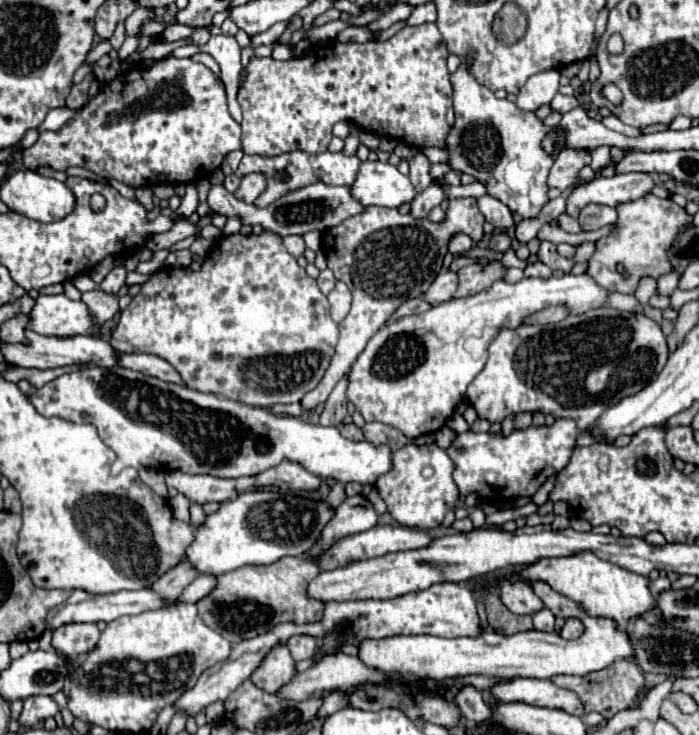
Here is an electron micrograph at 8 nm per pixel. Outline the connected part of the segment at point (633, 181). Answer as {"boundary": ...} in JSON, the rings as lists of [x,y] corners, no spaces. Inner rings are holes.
{"boundary":[[[625,173],[615,177],[597,177],[589,183],[577,185],[569,199],[565,213],[571,217],[579,217],[579,211],[591,203],[615,207],[623,201],[633,201],[647,195],[653,187],[653,177],[647,173]]]}

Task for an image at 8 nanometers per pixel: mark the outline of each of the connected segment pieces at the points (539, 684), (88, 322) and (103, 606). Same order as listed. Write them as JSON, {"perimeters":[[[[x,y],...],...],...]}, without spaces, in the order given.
{"perimeters":[[[[515,677],[507,683],[499,683],[491,689],[493,699],[499,703],[509,701],[523,701],[537,707],[549,707],[549,709],[561,709],[567,713],[573,713],[577,717],[585,715],[585,709],[581,705],[581,699],[571,689],[557,687],[549,679],[529,679],[529,677]]],[[[39,295],[29,313],[29,329],[45,337],[99,337],[101,327],[83,301],[71,301],[65,295]]],[[[141,589],[141,591],[117,591],[117,593],[107,593],[107,595],[101,595],[101,593],[89,593],[89,591],[73,591],[69,595],[67,601],[63,601],[61,605],[57,605],[55,609],[49,611],[49,621],[47,621],[47,629],[57,629],[61,625],[67,625],[67,623],[99,623],[99,621],[113,621],[117,617],[123,617],[123,615],[137,615],[137,613],[143,613],[147,609],[159,609],[163,605],[169,605],[169,601],[163,601],[159,599],[153,591],[149,589]]]]}

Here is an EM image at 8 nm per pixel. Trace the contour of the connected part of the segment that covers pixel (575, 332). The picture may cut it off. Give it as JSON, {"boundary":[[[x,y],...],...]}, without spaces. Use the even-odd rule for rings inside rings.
{"boundary":[[[607,307],[591,309],[589,313],[569,315],[553,325],[521,325],[519,329],[501,329],[489,345],[489,359],[485,369],[475,377],[467,389],[467,399],[479,417],[503,421],[511,413],[541,411],[545,415],[575,419],[581,429],[589,427],[603,409],[615,405],[619,399],[641,391],[651,383],[667,361],[667,341],[661,325],[645,313],[613,311]]]}

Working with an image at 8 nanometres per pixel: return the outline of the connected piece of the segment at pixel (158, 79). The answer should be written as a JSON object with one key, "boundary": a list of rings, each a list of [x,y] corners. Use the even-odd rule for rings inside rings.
{"boundary":[[[167,53],[145,69],[123,71],[115,79],[103,83],[99,93],[59,131],[45,131],[35,145],[23,149],[23,165],[31,171],[39,165],[49,165],[57,171],[77,165],[93,171],[101,179],[115,179],[129,187],[151,187],[155,183],[173,185],[207,179],[223,163],[225,155],[235,149],[241,149],[241,125],[227,109],[227,95],[221,79],[203,63],[189,57],[177,59],[173,53]]]}

